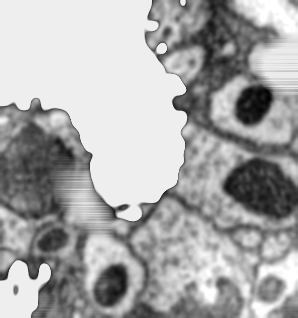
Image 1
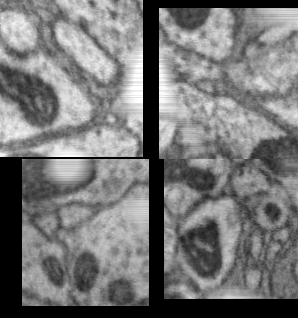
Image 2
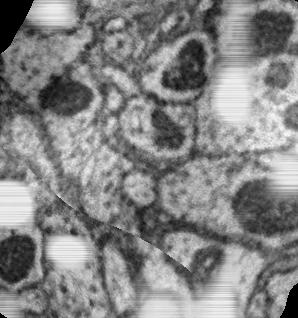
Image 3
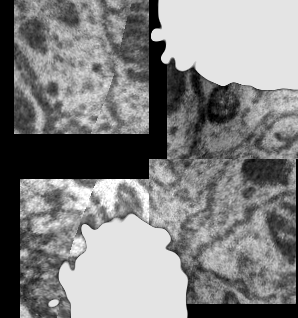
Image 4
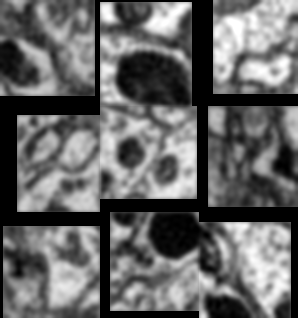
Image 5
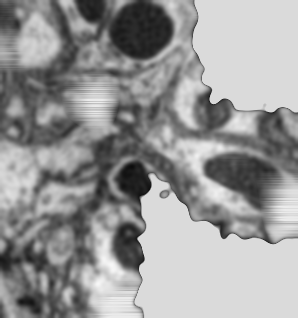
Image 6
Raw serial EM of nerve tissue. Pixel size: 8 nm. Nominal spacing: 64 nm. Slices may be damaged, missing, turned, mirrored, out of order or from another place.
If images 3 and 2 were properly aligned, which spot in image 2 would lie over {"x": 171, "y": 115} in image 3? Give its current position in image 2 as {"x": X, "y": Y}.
{"x": 188, "y": 190}

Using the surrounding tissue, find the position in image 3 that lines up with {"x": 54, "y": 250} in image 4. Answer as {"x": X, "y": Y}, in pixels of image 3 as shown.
{"x": 122, "y": 19}

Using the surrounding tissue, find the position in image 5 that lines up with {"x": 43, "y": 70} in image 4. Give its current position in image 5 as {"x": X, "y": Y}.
{"x": 264, "y": 298}

